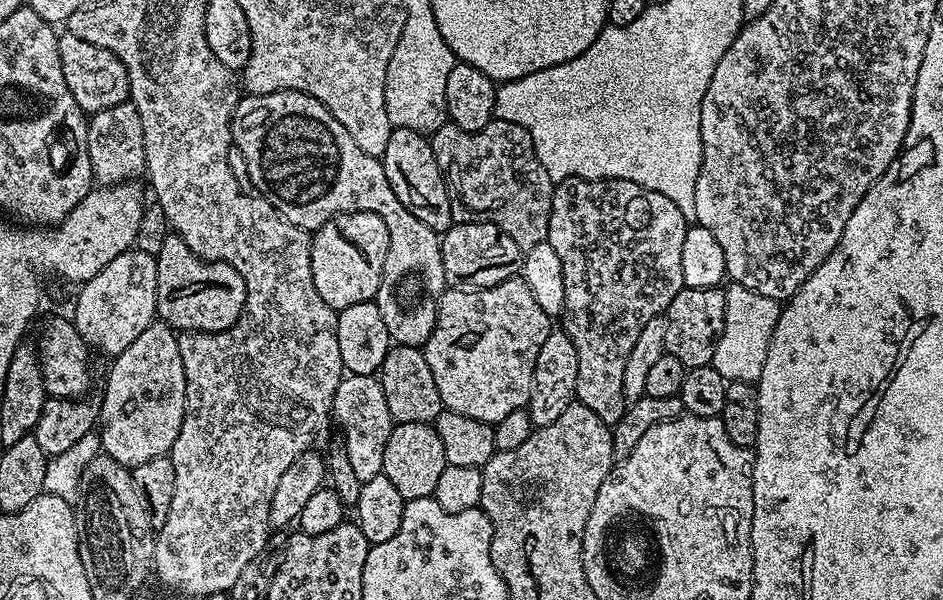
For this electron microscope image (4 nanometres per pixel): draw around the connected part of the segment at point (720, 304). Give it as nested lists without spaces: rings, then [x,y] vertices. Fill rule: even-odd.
[[[684,287],[678,294],[674,294],[674,302],[670,302],[666,313],[665,353],[678,358],[686,370],[711,364],[725,322],[726,296],[723,287]]]

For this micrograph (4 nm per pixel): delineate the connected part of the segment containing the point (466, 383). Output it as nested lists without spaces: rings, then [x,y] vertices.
[[[520,278],[489,288],[445,290],[436,307],[434,330],[422,346],[445,409],[494,426],[506,414],[524,408],[532,393],[538,350],[550,331],[548,324],[550,318]]]

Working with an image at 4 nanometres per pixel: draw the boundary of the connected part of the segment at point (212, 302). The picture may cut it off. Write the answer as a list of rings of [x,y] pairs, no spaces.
[[[169,234],[162,242],[162,250],[155,256],[158,276],[157,317],[177,333],[185,332],[221,332],[229,324],[236,324],[244,312],[244,303],[248,301],[246,282],[234,266],[221,260],[203,260],[186,246],[178,235]]]

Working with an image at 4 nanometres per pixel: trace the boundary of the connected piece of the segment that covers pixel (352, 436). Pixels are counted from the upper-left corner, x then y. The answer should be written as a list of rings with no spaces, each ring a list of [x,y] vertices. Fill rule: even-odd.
[[[345,375],[341,379],[338,390],[334,394],[331,419],[340,423],[342,439],[346,446],[346,454],[350,458],[350,466],[354,466],[354,474],[359,480],[366,481],[383,473],[382,454],[386,454],[386,438],[390,438],[394,421],[390,414],[390,406],[386,406],[386,394],[382,394],[382,386],[375,375]]]

